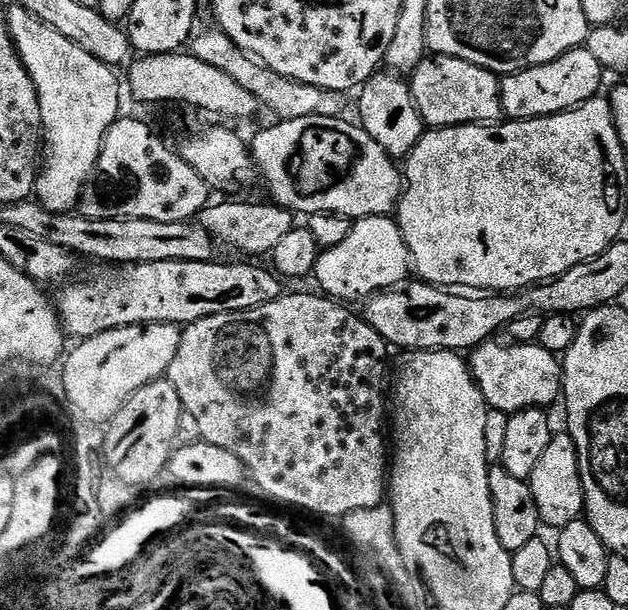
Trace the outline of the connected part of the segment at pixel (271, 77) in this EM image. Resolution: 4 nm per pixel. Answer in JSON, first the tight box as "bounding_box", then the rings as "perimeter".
{"bounding_box":[188,30,347,120],"perimeter":[[[220,30],[213,31],[199,31],[191,39],[188,45],[190,55],[198,58],[200,62],[208,62],[208,66],[216,66],[216,70],[222,71],[223,74],[228,74],[228,78],[232,78],[232,82],[239,84],[243,90],[251,92],[252,98],[256,98],[259,105],[265,111],[267,108],[274,118],[295,120],[309,116],[341,117],[345,113],[342,111],[346,108],[347,97],[343,93],[320,90],[316,86],[308,86],[296,82],[292,78],[284,78],[280,74],[276,74],[276,70],[264,66],[261,60],[257,60],[255,56],[251,56],[249,52],[236,46],[236,42],[232,42],[232,38],[228,38],[228,34],[224,34]]]}

